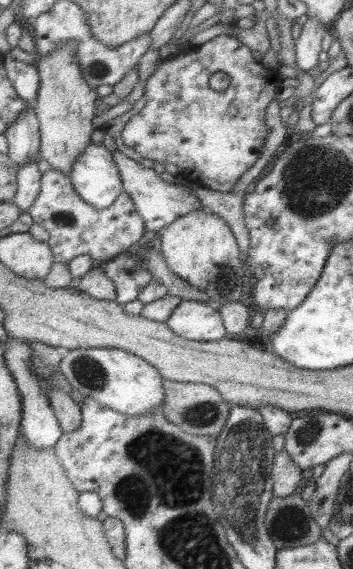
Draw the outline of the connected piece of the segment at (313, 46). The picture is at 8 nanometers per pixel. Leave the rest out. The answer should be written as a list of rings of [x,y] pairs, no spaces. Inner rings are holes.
[[[308,17],[302,24],[295,44],[295,63],[304,71],[317,66],[318,52],[321,51],[321,40],[328,27],[316,21],[316,18]]]

